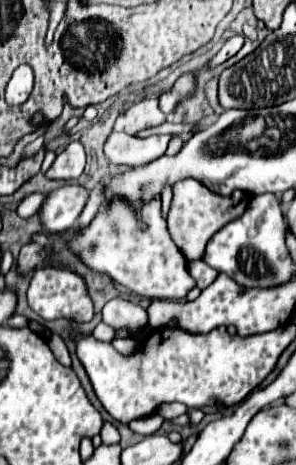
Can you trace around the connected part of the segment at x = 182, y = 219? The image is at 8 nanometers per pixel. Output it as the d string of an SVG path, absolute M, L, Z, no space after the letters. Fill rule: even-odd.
M184 180L174 186L174 198L168 212L168 232L186 260L202 258L206 242L228 222L238 218L248 206L248 196L244 192L234 192L230 198L214 196L208 188L202 188L196 180Z

